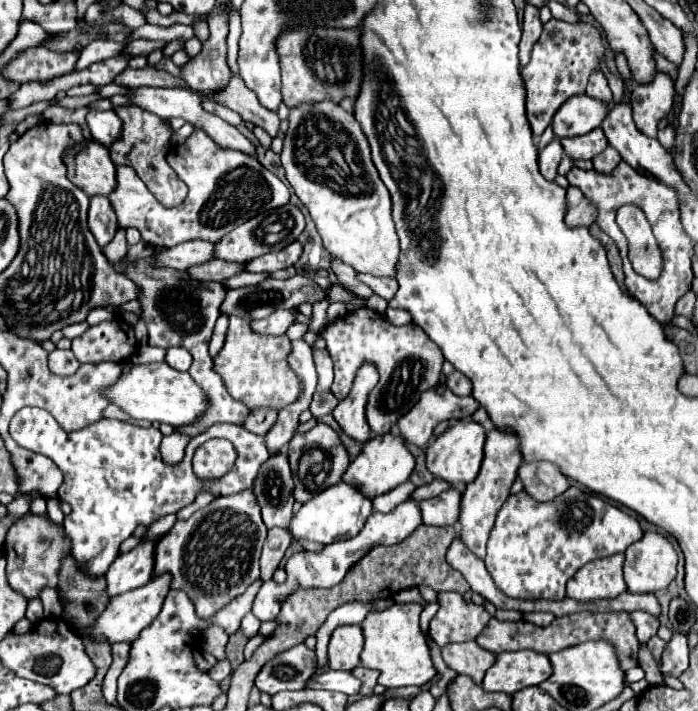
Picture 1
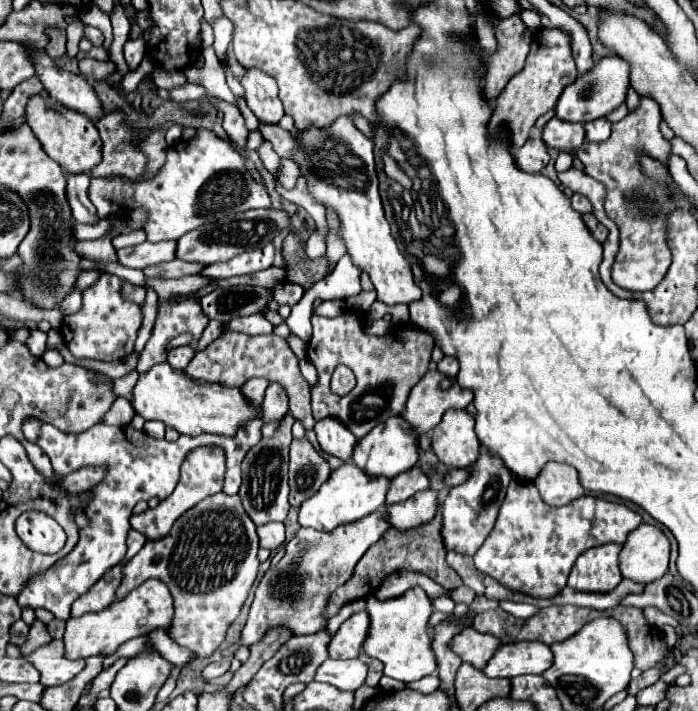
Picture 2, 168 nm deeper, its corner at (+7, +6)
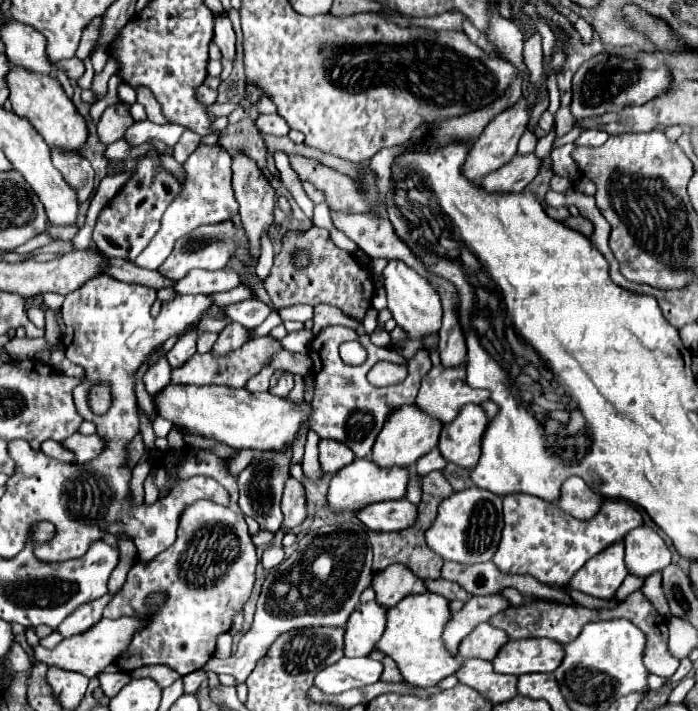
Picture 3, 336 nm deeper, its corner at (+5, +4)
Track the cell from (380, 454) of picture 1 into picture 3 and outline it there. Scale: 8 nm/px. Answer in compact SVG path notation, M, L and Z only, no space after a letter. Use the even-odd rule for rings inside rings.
M405 406L399 408L397 412L393 412L389 416L389 420L385 422L383 430L379 432L375 444L373 444L373 454L371 460L379 466L379 468L393 468L393 466L401 466L407 470L413 470L417 460L421 456L425 456L427 452L431 452L437 446L439 440L439 432L441 432L441 422L431 418L429 414L421 412L417 406Z

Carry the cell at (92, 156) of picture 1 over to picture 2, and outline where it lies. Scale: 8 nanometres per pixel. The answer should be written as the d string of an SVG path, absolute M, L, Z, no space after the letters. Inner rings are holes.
M35 94L33 98L27 100L25 122L31 126L33 134L41 142L47 156L51 160L55 160L63 170L73 172L73 174L89 172L93 166L97 166L101 162L101 138L95 128L95 122L91 122L91 118L83 118L83 114L79 114L55 100Z

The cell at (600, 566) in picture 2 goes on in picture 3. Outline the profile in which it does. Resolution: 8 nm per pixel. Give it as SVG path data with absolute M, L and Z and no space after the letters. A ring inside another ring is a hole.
M623 542L611 544L605 552L593 556L569 582L571 590L579 590L583 594L595 598L613 598L625 576L629 574L623 562L625 546Z

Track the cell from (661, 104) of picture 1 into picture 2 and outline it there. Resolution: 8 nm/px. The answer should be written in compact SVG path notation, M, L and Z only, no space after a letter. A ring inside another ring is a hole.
M641 98L641 104L635 112L627 114L621 122L611 126L611 136L605 142L595 142L595 144L583 142L583 146L577 150L577 158L583 162L589 176L601 182L607 190L605 212L611 220L615 220L619 228L619 250L611 268L611 278L617 286L625 290L639 290L639 292L653 290L665 278L671 266L671 248L667 246L667 216L675 212L677 206L675 202L671 202L671 198L667 198L667 194L663 194L663 190L659 190L659 186L655 186L655 182L651 182L651 178L643 174L639 166L639 154L647 154L655 160L661 160L667 166L667 160L671 156L671 144L663 138L659 124L661 124L659 104L651 98Z

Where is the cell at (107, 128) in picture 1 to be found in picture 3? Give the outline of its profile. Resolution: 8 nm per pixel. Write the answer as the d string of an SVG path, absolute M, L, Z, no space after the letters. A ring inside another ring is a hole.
M11 20L1 30L1 40L5 44L5 54L9 56L9 62L13 66L21 66L29 72L53 74L53 64L47 56L47 44L45 36L41 36L37 30Z

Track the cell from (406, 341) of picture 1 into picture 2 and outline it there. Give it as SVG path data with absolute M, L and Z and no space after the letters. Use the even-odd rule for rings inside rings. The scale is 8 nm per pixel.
M345 310L337 318L313 316L313 336L307 346L307 358L317 368L317 384L311 388L311 410L315 422L331 416L339 418L357 440L361 440L379 422L399 416L405 408L411 388L423 378L431 362L433 338L425 332L409 330L405 326L391 328L385 336L367 336L363 332L363 316ZM345 364L357 376L357 386L347 396L337 396L329 388L333 370Z

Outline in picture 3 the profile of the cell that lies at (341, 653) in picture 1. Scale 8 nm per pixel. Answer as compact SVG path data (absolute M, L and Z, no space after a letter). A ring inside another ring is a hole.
M377 602L359 604L345 626L345 656L369 656L385 628L385 608Z

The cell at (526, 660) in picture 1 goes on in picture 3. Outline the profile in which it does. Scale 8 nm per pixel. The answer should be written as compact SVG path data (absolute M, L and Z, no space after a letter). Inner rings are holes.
M547 638L509 640L493 658L493 670L499 674L553 672L563 660L563 646Z

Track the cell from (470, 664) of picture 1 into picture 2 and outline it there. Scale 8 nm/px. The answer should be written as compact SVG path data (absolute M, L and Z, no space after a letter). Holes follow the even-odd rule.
M469 626L451 640L451 650L463 662L469 662L475 668L483 670L487 666L489 658L495 654L499 644L501 644L499 638L495 638L491 634L481 634Z

